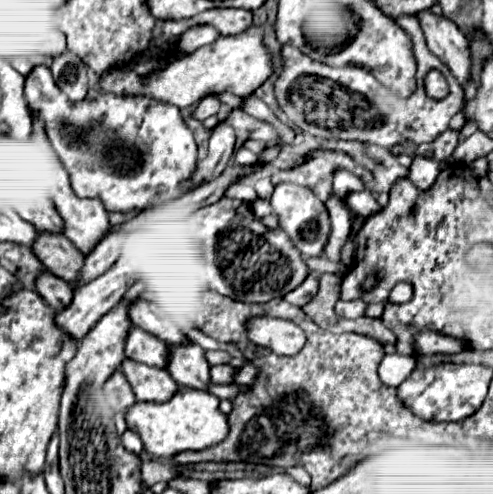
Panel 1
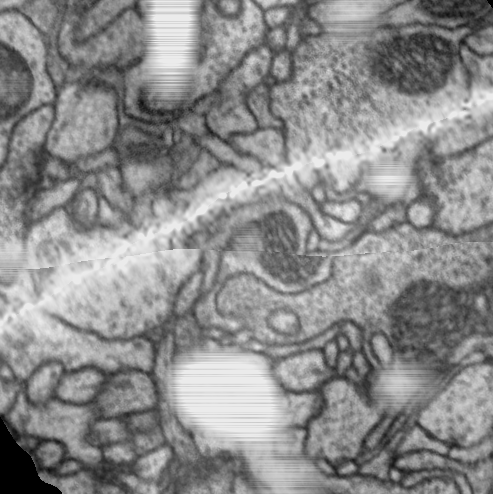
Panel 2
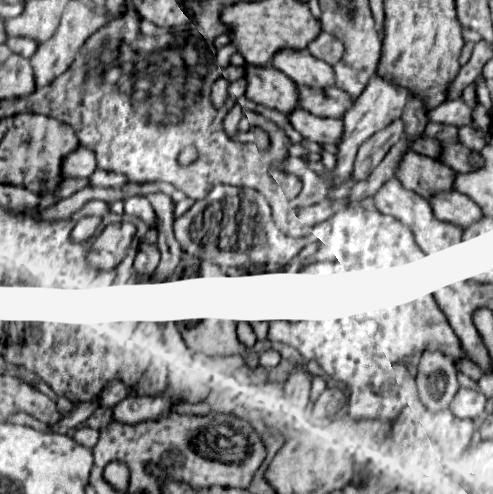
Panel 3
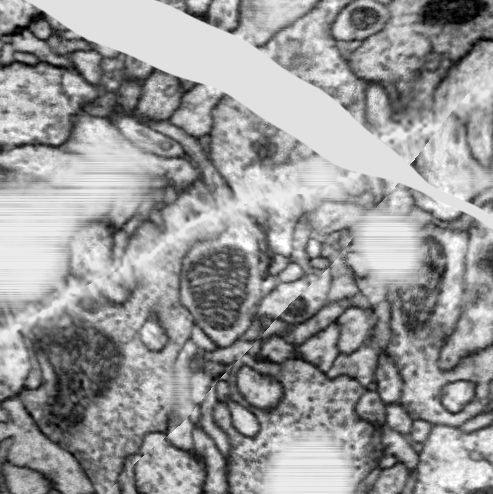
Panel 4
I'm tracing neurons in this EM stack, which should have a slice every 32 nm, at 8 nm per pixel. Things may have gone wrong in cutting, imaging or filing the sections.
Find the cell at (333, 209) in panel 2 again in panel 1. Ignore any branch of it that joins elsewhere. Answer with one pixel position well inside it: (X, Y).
(351, 308)

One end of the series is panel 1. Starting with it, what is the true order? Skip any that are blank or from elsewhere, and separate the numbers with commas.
1, 4, 3, 2

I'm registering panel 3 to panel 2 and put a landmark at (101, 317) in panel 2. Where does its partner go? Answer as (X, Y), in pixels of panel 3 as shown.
(400, 250)

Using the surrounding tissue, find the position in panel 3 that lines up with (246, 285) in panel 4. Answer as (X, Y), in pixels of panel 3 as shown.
(231, 251)

